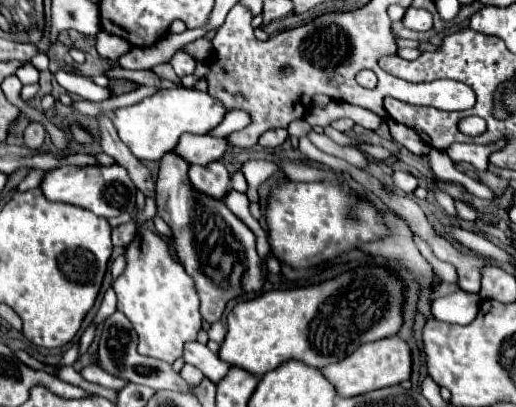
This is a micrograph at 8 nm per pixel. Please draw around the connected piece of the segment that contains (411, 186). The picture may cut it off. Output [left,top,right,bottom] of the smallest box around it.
[393,171,417,193]

